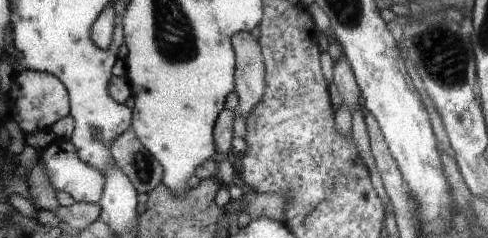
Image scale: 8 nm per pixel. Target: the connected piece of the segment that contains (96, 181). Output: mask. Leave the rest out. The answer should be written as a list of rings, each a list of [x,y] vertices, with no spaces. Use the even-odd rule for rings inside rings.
[[[56,140],[45,147],[39,161],[56,191],[66,191],[76,202],[97,204],[100,201],[104,176],[77,156],[72,142]]]

